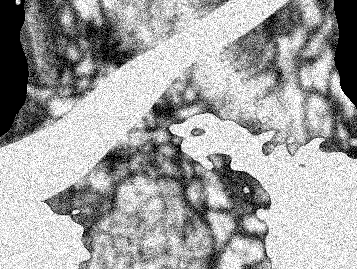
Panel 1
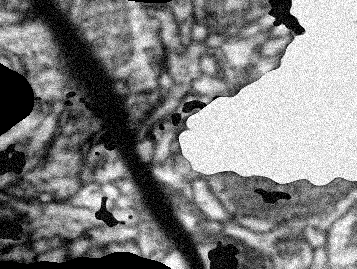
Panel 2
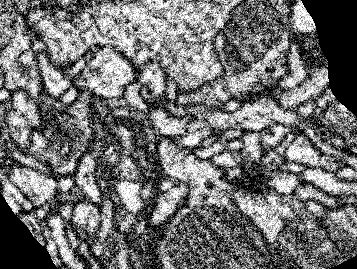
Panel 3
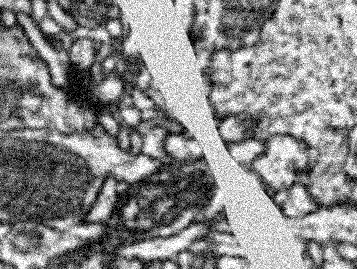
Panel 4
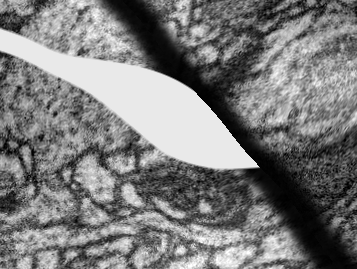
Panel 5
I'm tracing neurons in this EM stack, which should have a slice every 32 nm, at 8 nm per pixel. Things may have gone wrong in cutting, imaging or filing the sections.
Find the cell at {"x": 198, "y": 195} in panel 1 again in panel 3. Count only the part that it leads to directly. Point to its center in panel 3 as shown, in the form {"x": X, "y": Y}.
{"x": 151, "y": 80}

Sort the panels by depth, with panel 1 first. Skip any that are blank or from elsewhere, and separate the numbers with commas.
1, 5, 4, 2, 3

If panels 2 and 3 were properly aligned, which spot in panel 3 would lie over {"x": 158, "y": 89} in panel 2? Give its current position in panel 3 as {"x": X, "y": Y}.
{"x": 226, "y": 103}

